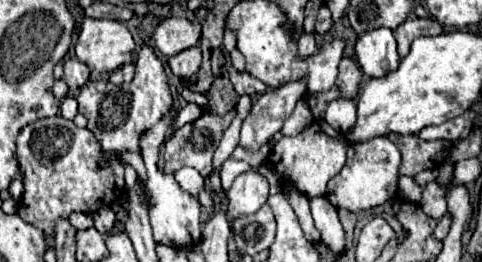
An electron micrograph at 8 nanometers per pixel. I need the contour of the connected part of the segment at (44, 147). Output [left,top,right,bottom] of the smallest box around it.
[16,114,124,236]

